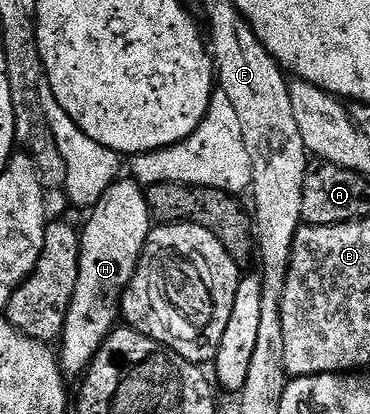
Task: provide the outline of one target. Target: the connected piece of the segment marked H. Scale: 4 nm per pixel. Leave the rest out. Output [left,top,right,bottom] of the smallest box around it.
[58,179,154,378]

